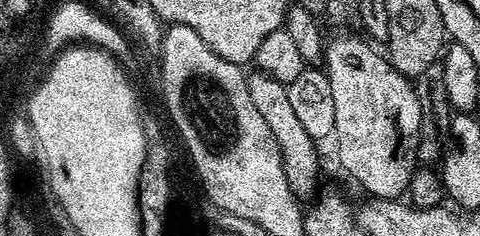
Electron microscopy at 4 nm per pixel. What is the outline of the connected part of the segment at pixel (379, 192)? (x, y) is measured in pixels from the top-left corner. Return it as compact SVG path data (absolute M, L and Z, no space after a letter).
M335 37L332 41L330 38L325 45L325 72L333 87L333 108L337 114L333 142L344 171L367 195L375 199L399 199L410 190L411 177L417 168L419 134L422 131L421 103L414 84L402 77L380 50L379 54L371 49L375 47L370 40L359 37Z

